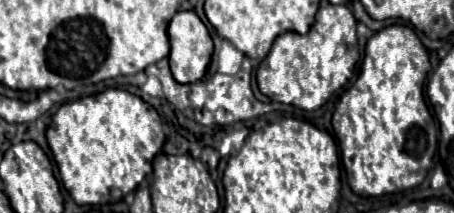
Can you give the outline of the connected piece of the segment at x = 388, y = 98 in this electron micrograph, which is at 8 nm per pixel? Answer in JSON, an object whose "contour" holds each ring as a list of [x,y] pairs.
{"contour":[[[392,24],[368,40],[360,74],[352,88],[342,94],[332,116],[346,178],[356,194],[402,192],[426,178],[438,140],[438,124],[424,100],[428,70],[428,51],[412,28]]]}

